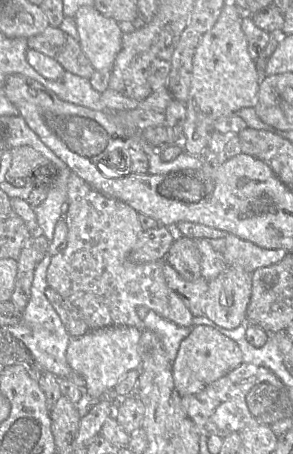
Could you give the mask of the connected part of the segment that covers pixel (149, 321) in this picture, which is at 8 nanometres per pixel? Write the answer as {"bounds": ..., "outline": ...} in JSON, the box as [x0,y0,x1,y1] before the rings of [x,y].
{"bounds":[143,310,192,363],"outline":[[[149,310],[143,319],[143,329],[155,332],[161,340],[168,359],[173,363],[178,353],[180,343],[185,339],[192,327],[182,327]]]}

